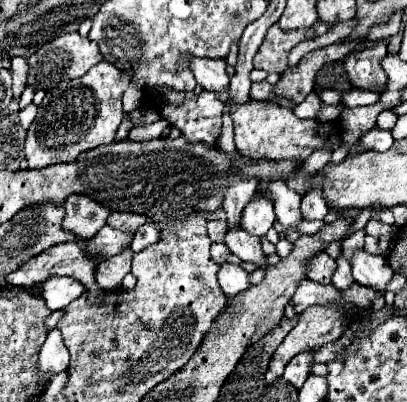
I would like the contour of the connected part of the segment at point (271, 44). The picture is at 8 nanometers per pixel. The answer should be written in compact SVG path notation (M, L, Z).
M272 24L258 54L254 57L255 69L263 69L268 73L282 74L288 70L288 54L290 50L304 42L312 40L314 30L312 28L300 28L300 30L282 30L278 24Z

